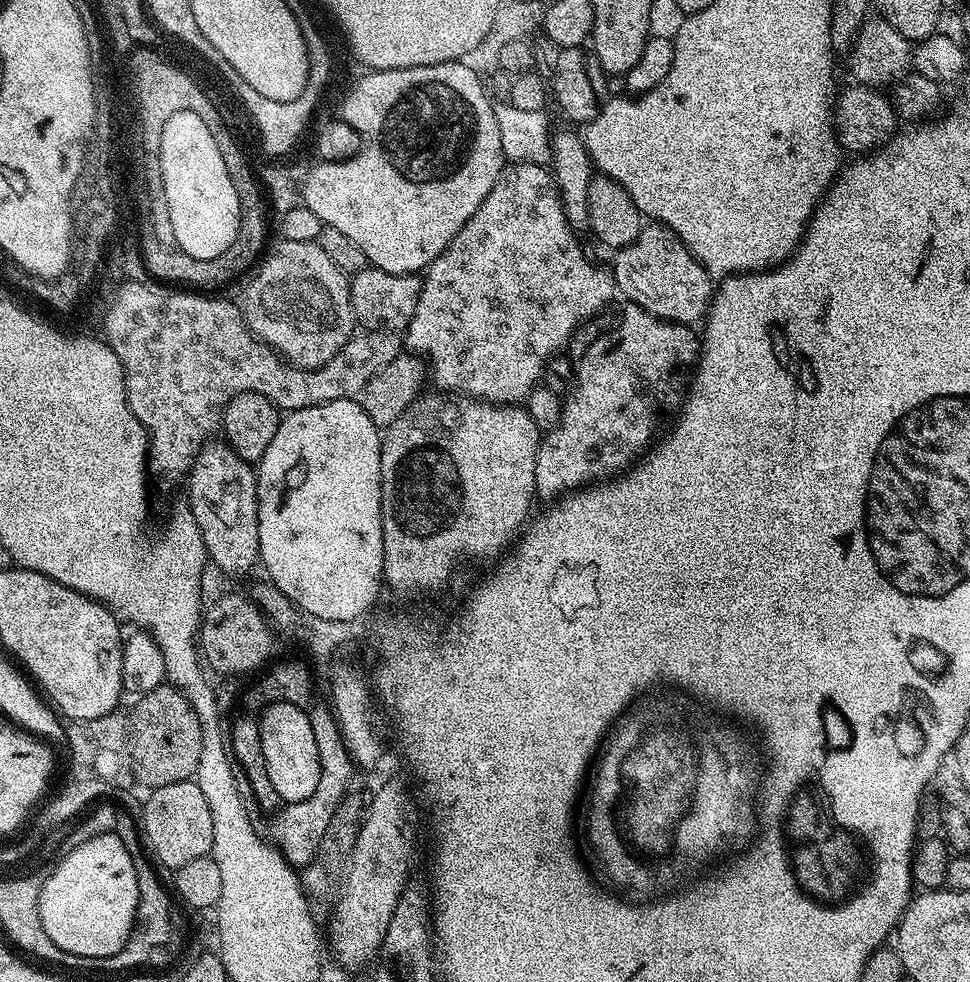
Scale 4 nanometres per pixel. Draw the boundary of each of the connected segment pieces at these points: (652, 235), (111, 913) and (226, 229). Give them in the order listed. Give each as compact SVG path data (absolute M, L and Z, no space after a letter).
M655 222L645 223L634 242L619 249L615 256L616 261L610 264L614 288L619 295L620 292L624 295L623 299L627 303L637 304L642 310L654 314L660 320L667 320L669 324L696 326L707 317L708 305L714 295L713 277L708 275L698 258L690 254L686 245L669 228Z
M115 831L100 832L56 861L51 874L40 885L38 914L42 918L46 934L50 934L50 942L60 946L62 951L68 951L75 956L104 959L122 950L132 932L137 906L138 874L134 870L134 862L130 862L130 854L126 851L126 846L122 846L122 838L118 838Z
M192 111L171 115L162 129L160 164L180 243L193 258L217 257L238 234L242 192L222 162L221 151L208 122Z

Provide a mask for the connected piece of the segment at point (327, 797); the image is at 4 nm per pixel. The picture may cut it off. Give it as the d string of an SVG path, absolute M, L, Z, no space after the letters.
M311 705L307 711L311 718L311 726L314 728L315 742L318 744L319 776L317 789L310 798L300 803L287 805L287 808L277 809L273 813L270 824L270 840L288 864L295 868L303 868L309 865L318 854L322 837L331 820L332 812L336 808L336 802L342 794L342 790L352 785L356 765L352 761L348 747L344 744L344 738L340 732L335 715L327 710L324 705Z

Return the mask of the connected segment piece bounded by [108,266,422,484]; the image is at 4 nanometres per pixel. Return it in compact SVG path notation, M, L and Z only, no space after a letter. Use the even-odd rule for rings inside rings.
M371 266L351 277L352 333L346 346L321 368L297 368L268 344L261 341L253 344L236 314L239 306L231 299L219 300L216 294L201 294L196 290L152 291L128 285L108 317L108 334L128 369L129 395L132 407L136 409L134 418L138 418L148 432L149 473L168 484L176 484L179 480L181 483L197 454L213 439L212 431L221 427L222 413L230 398L243 392L262 394L285 413L335 400L356 400L366 382L370 382L386 362L401 355L405 347L404 335L408 332L410 318L414 318L414 306L418 306L421 283L419 275L399 276Z

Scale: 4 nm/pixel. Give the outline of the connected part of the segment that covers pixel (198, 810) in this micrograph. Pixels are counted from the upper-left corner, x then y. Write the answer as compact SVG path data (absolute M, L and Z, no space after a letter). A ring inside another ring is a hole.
M195 779L170 782L170 786L153 788L147 795L148 801L138 815L138 831L147 855L161 869L175 870L186 866L186 862L194 862L194 858L211 853L214 818L210 818L210 806L202 790L198 790Z

